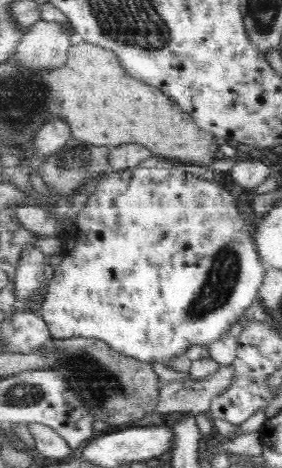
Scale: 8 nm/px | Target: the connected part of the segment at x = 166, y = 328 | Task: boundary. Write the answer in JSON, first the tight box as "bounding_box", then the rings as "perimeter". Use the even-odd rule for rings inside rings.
{"bounding_box":[40,168,266,362],"perimeter":[[[129,168],[111,172],[97,184],[94,193],[89,196],[85,208],[79,212],[76,224],[79,237],[69,254],[64,254],[61,264],[55,269],[50,280],[44,301],[40,308],[41,317],[47,323],[50,335],[55,339],[85,337],[101,339],[113,350],[139,359],[141,362],[166,362],[173,355],[183,355],[191,345],[206,344],[218,341],[235,322],[243,322],[243,314],[255,300],[262,285],[266,269],[257,254],[256,246],[251,240],[249,230],[245,229],[244,214],[238,208],[236,198],[228,190],[226,182],[221,178],[207,182],[201,177],[196,178],[189,172],[179,169],[153,170],[149,168]]]}

